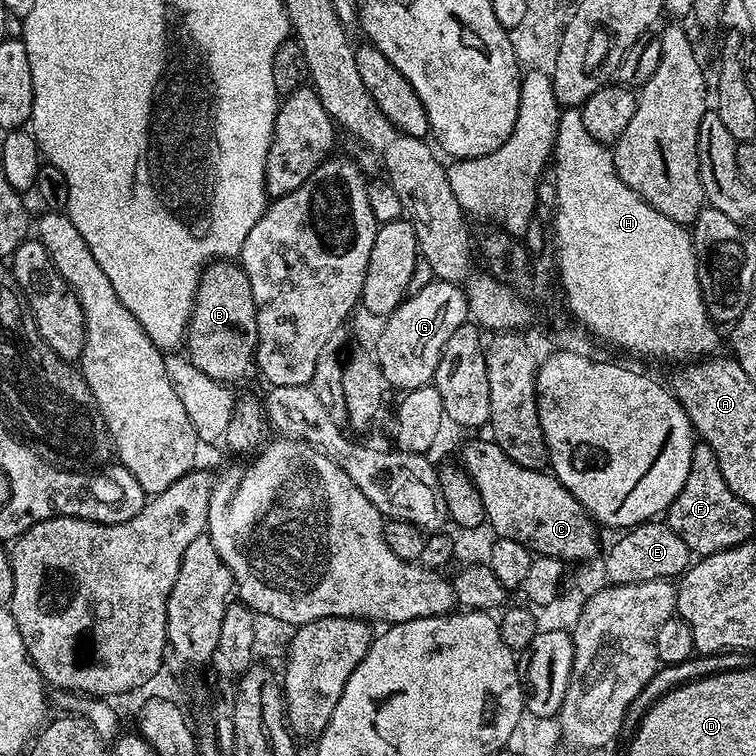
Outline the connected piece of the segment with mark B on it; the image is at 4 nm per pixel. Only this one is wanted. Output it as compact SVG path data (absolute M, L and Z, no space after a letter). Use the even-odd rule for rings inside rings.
M213 262L200 274L196 301L186 333L188 361L206 378L235 386L254 372L258 322L250 278L236 262ZM188 348L188 349L187 349Z

